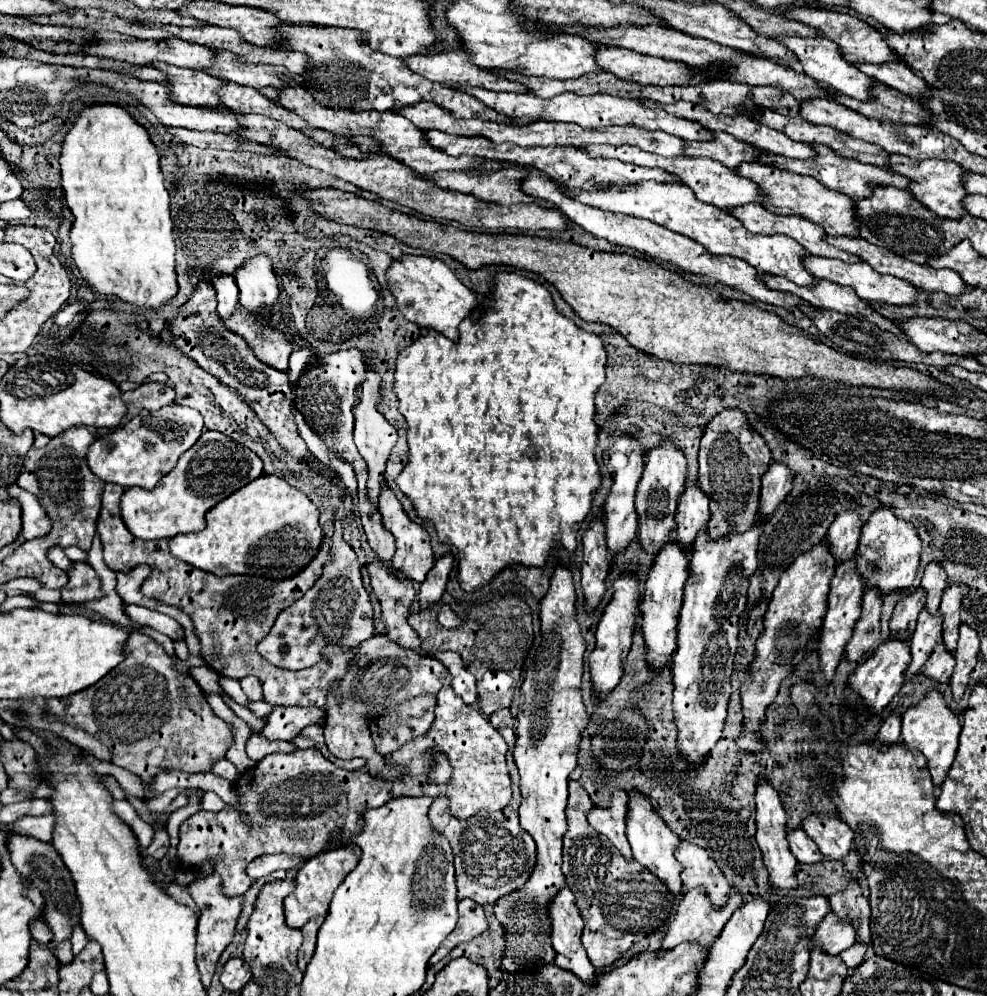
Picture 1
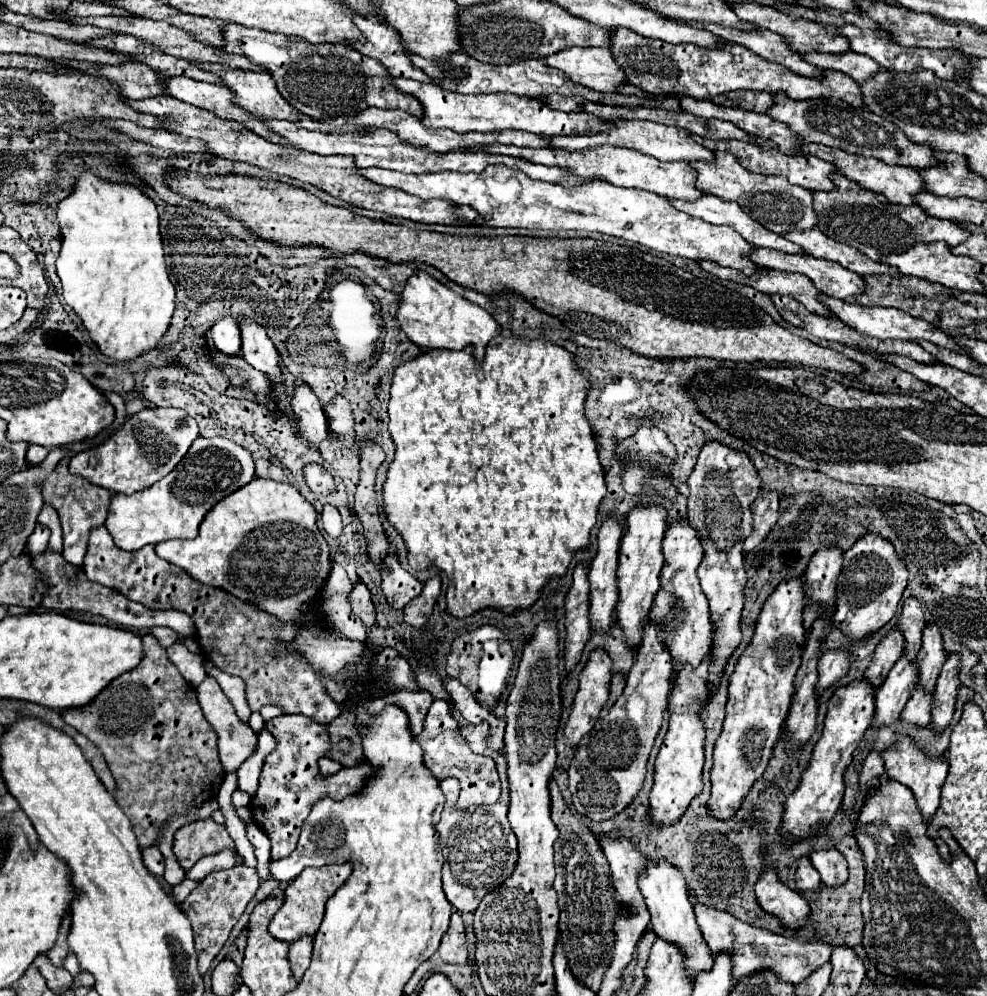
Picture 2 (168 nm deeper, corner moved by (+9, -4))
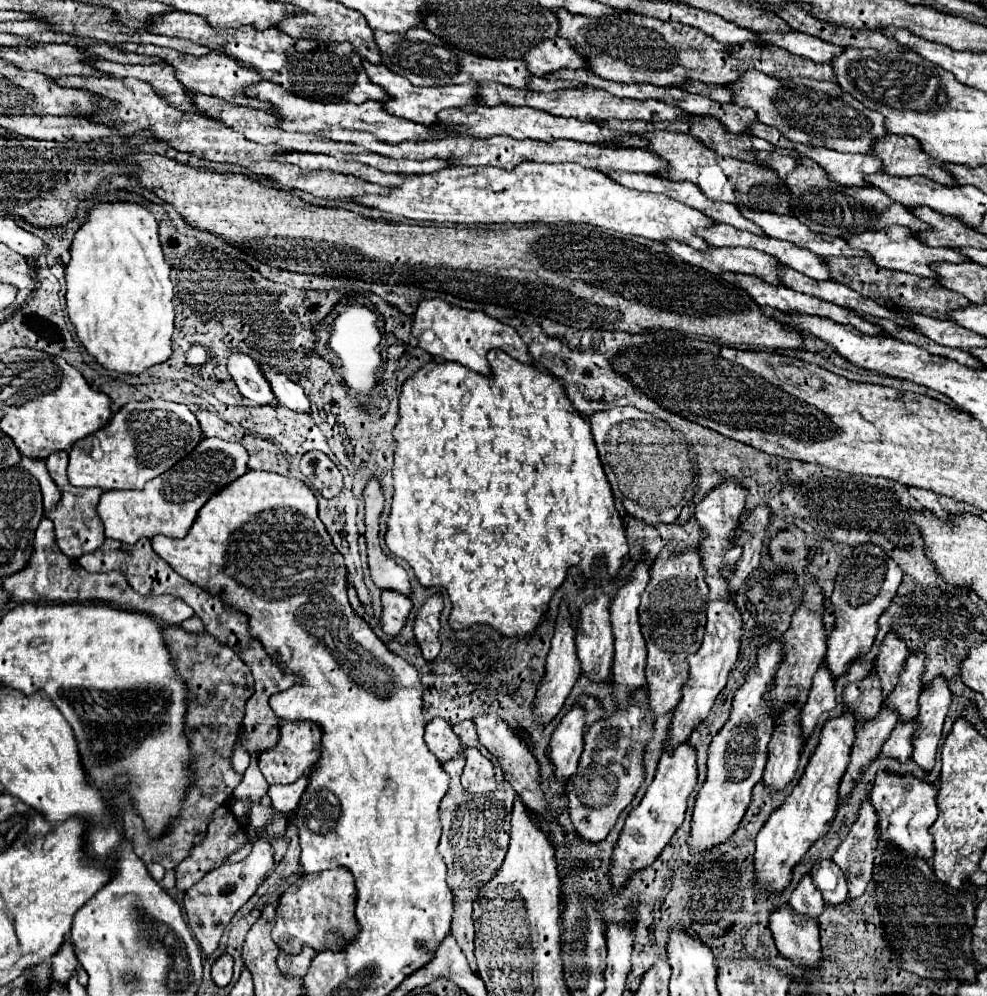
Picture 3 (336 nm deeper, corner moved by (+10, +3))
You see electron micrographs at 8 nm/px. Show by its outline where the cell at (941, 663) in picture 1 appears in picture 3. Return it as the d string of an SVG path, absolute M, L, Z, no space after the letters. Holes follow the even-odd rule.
M915 719L899 721L891 731L889 739L883 745L881 755L895 757L899 761L907 761L913 751L913 733L915 733Z

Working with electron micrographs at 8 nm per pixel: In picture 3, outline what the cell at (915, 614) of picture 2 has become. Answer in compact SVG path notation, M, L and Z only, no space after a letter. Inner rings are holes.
M889 633L889 637L885 637L877 663L875 663L875 671L881 677L881 685L883 685L883 697L887 697L889 691L893 691L893 687L899 681L899 673L905 665L909 651L905 649L905 641L901 641L901 637L897 637L897 633Z

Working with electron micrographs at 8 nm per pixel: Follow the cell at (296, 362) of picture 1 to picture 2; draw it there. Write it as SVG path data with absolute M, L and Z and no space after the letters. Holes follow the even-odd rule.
M306 384L296 386L290 406L294 416L298 416L298 426L302 428L302 436L306 436L306 440L318 446L328 436L326 434L328 424L326 424L324 410L318 398L314 396L314 392Z

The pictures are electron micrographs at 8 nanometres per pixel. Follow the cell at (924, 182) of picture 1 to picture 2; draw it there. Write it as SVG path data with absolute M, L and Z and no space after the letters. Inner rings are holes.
M802 144L802 146L798 146L798 150L802 154L812 154L816 158L822 158L822 160L830 162L836 168L836 172L840 172L848 180L856 182L860 188L884 194L892 204L906 204L906 206L910 206L910 204L914 204L914 194L918 194L918 192L924 190L922 178L920 178L918 170L914 170L914 168L888 166L888 164L882 164L880 160L862 158L862 156L850 156L848 152L842 152L838 148L826 148L822 144Z

